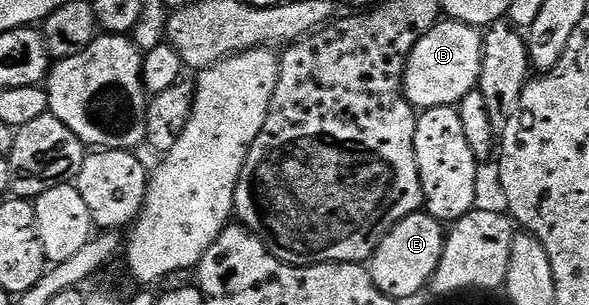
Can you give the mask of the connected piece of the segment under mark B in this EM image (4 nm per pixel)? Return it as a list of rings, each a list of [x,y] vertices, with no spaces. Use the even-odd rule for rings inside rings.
[[[451,18],[441,19],[414,46],[414,50],[406,58],[404,72],[404,93],[412,107],[417,110],[437,108],[443,104],[459,105],[466,98],[466,94],[477,91],[480,82],[480,67],[484,57],[484,37],[481,29],[475,24],[464,24],[460,20]]]

